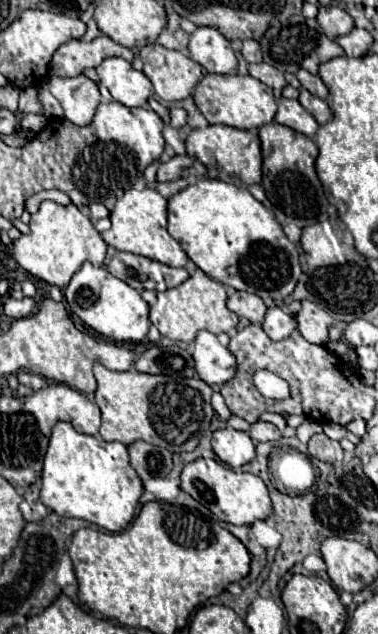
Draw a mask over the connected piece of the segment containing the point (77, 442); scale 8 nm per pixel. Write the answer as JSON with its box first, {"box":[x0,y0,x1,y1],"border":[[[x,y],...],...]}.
{"box":[41,422,143,532],"border":[[[69,422],[53,426],[41,474],[41,502],[47,508],[59,516],[87,520],[103,530],[119,532],[133,520],[141,494],[143,482],[129,464],[125,444],[79,434]]]}

